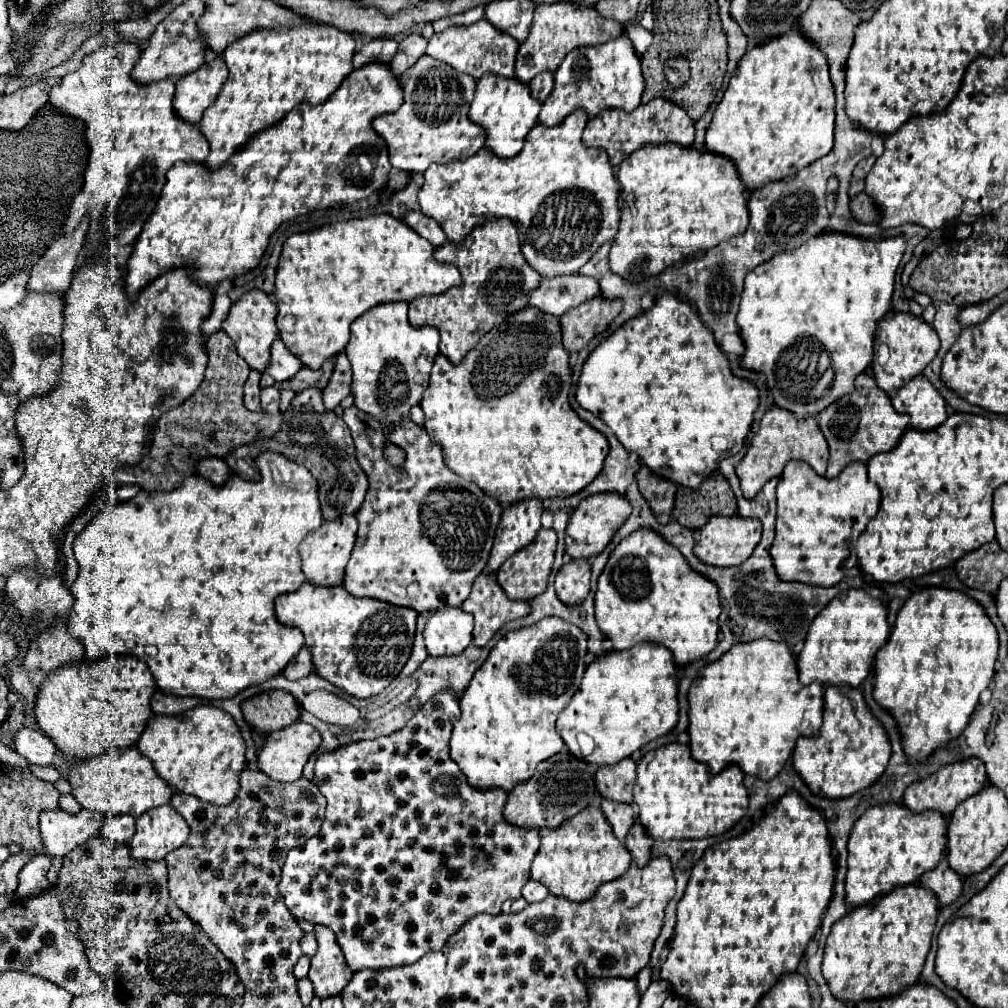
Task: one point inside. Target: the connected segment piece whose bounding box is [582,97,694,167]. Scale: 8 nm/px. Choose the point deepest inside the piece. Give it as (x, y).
(660, 120)

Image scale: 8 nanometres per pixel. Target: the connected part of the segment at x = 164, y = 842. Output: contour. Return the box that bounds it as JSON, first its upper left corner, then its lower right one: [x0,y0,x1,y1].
[130,805,188,859]

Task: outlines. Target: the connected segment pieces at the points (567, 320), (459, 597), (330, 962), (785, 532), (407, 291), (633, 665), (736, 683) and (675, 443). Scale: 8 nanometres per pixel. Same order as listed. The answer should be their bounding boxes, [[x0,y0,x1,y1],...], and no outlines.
[[560,295,620,353],[344,407,502,613],[310,925,352,999],[770,461,880,587],[274,213,462,369],[556,643,678,765],[690,639,824,779],[576,293,758,489]]

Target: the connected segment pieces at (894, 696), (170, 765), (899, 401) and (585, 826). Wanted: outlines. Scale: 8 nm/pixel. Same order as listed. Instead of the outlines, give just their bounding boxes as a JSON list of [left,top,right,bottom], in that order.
[[874,587,998,763],[136,705,246,805],[892,375,948,429],[532,807,630,901]]

